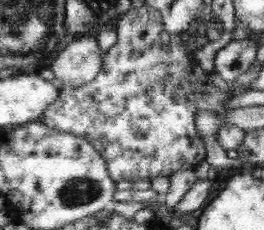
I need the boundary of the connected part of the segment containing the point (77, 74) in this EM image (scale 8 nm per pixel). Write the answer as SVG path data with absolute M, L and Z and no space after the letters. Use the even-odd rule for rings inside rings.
M97 34L77 35L58 54L50 69L56 82L79 87L97 76L103 57L104 52L99 49Z

